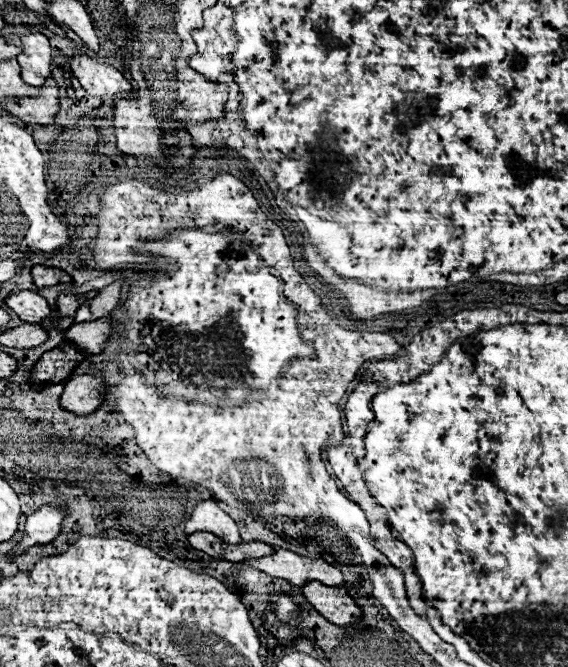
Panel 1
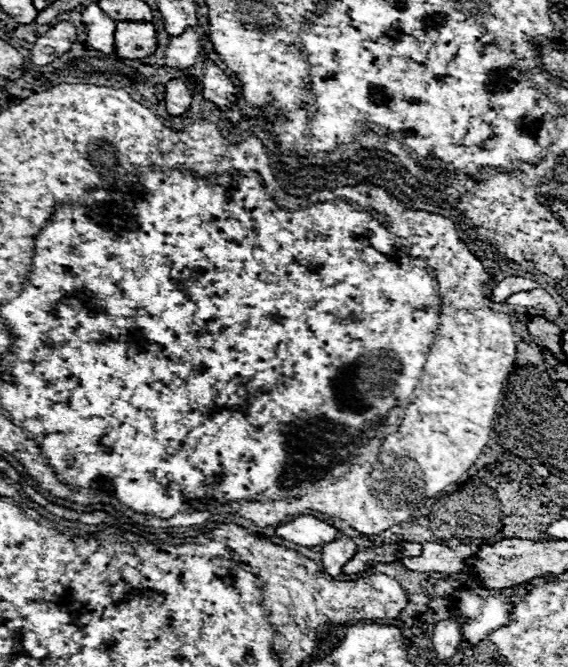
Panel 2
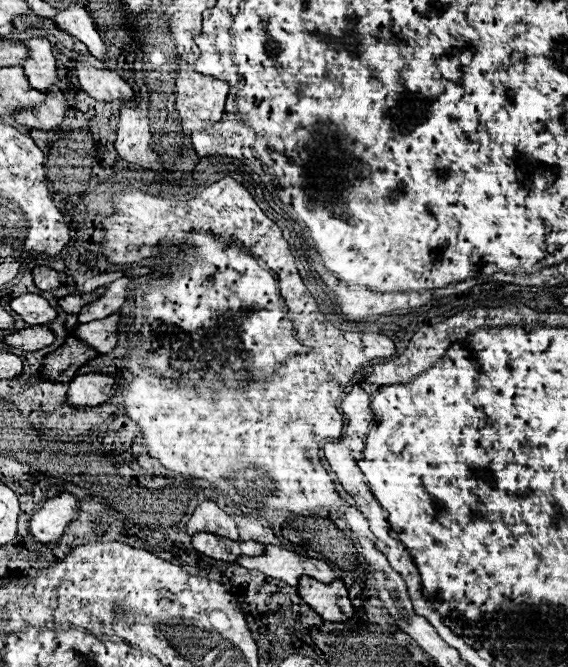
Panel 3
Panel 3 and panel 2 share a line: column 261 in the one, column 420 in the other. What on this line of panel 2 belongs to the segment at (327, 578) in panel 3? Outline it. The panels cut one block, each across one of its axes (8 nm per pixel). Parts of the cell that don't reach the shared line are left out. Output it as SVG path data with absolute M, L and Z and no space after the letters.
M424 542L422 554L418 558L400 560L408 570L414 572L460 572L464 570L464 560L476 558L480 546L476 544L460 544L456 548L448 548L436 542Z

